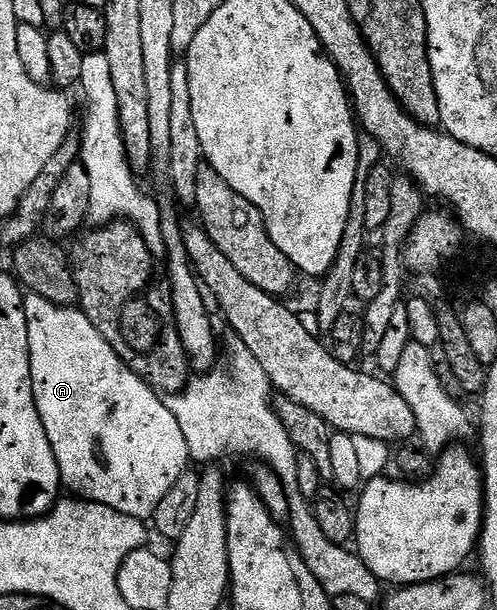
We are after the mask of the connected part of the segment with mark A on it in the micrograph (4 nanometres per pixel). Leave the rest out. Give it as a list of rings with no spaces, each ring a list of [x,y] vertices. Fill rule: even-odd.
[[[26,293],[24,300],[33,395],[35,404],[39,408],[39,416],[43,420],[43,428],[47,428],[47,440],[51,440],[51,452],[55,452],[55,460],[59,464],[62,487],[70,495],[95,504],[107,504],[107,508],[115,508],[115,512],[123,512],[127,516],[142,520],[152,519],[155,508],[159,508],[159,500],[163,500],[163,496],[167,496],[167,492],[171,492],[171,484],[175,484],[175,480],[179,480],[179,476],[186,474],[191,466],[187,452],[187,440],[179,428],[179,423],[175,421],[175,416],[171,416],[166,399],[152,386],[148,386],[138,374],[131,372],[131,368],[127,368],[127,364],[123,364],[123,360],[111,348],[111,344],[107,344],[107,340],[103,340],[99,328],[95,328],[95,324],[91,324],[91,320],[87,320],[87,316],[80,308],[51,304],[51,300],[43,300],[43,296],[35,296],[31,293]]]

